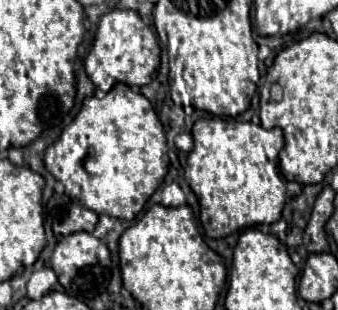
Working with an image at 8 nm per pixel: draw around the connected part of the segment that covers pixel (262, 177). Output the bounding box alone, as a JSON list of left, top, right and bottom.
[184,117,286,238]

